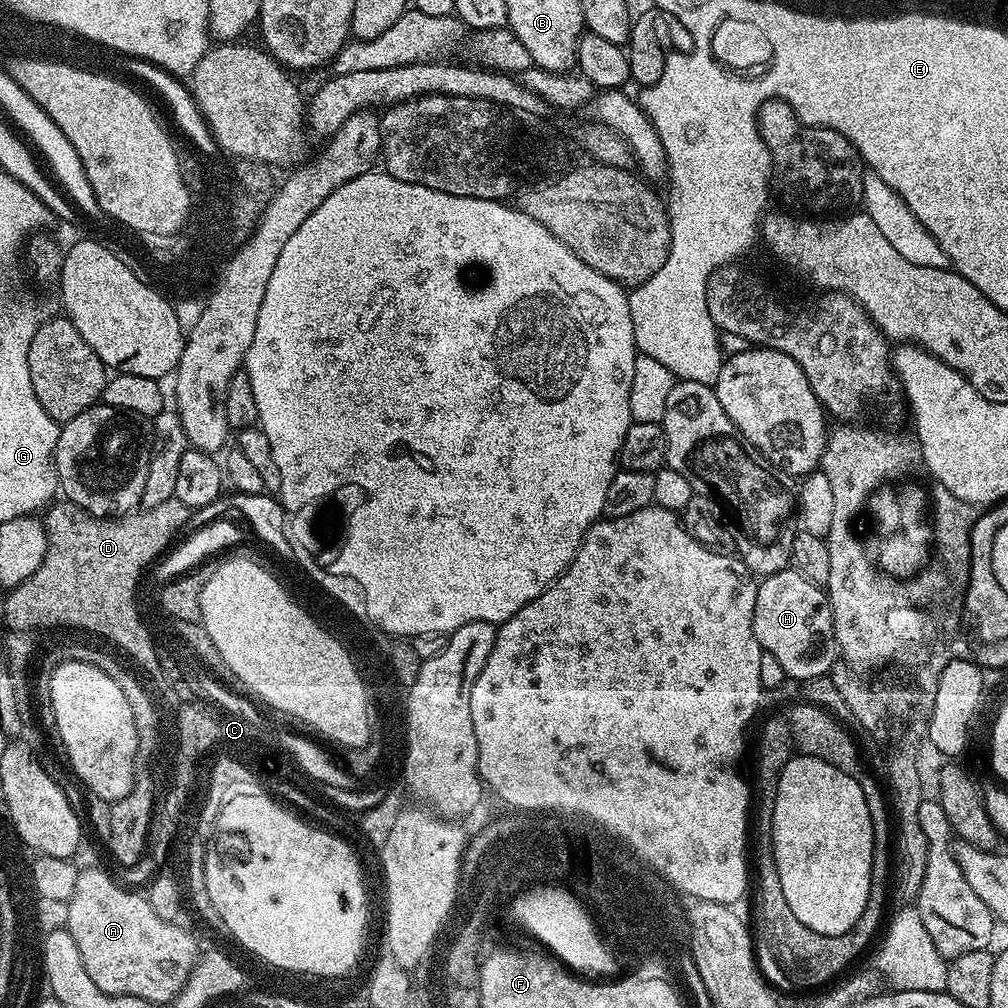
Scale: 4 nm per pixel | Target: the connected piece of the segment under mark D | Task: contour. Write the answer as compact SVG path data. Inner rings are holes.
M173 498L158 506L140 508L115 518L99 518L89 515L77 504L63 503L53 503L43 513L48 545L42 566L38 566L30 578L26 578L3 597L6 625L84 624L84 628L96 628L96 632L103 633L103 639L112 637L112 640L124 644L124 648L134 650L134 654L141 656L147 664L152 664L154 657L144 637L144 628L140 628L140 624L136 624L136 616L132 616L132 580L136 579L136 571L148 557L160 551L160 548L168 552L173 541L188 528L189 508Z

